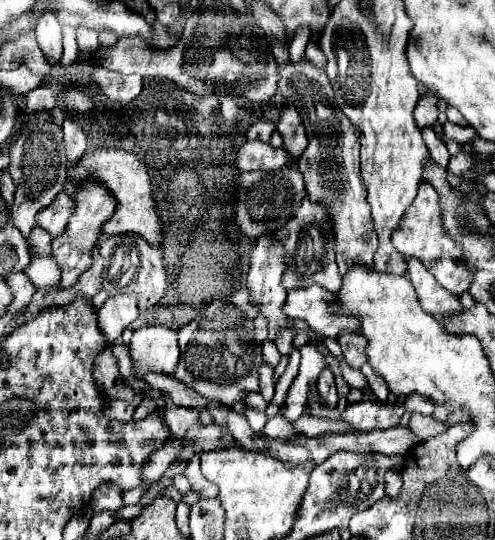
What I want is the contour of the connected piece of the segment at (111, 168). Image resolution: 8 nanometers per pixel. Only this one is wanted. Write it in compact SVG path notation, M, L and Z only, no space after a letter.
M97 148L79 160L79 164L73 170L73 182L81 182L83 178L89 178L89 174L95 180L99 180L101 184L105 184L117 198L117 212L103 228L103 232L107 236L131 232L131 234L139 234L141 238L145 238L151 246L161 246L165 242L165 226L155 210L157 202L153 198L151 178L147 174L147 168L141 162L141 158L137 158L135 154L125 152L125 150L115 150L115 148L99 150Z

